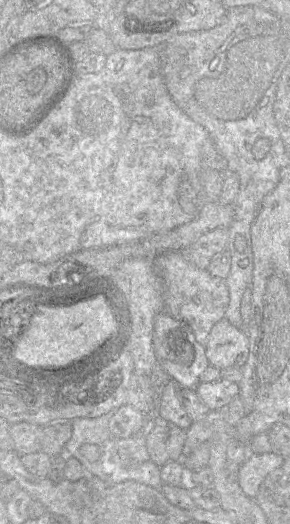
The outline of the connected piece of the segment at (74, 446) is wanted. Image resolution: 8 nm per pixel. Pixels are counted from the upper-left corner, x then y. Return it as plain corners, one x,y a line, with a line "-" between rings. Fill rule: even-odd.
106,413
95,418
76,418
72,421
72,435
64,448
66,456
78,459
87,470
90,477
97,477
108,485
115,485
133,480
155,488
163,485
160,476
160,466
150,460
144,433
129,438
116,438
109,430
109,421
113,413
-
125,448
130,456
140,463
137,467
126,468
118,455
119,449

